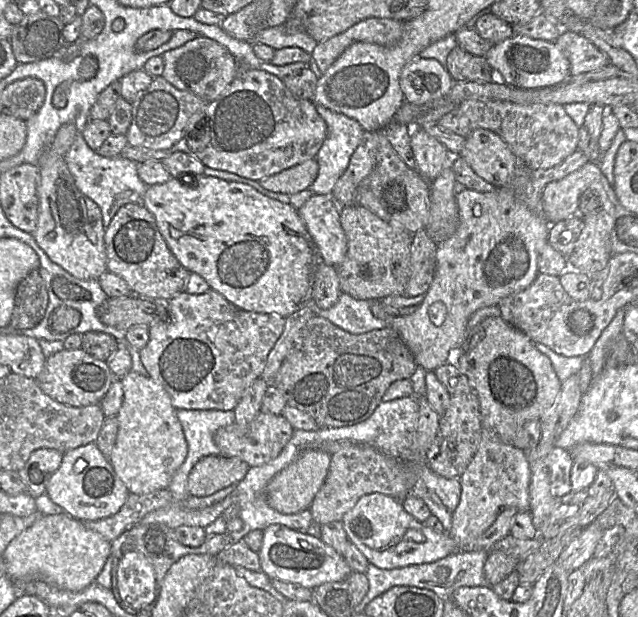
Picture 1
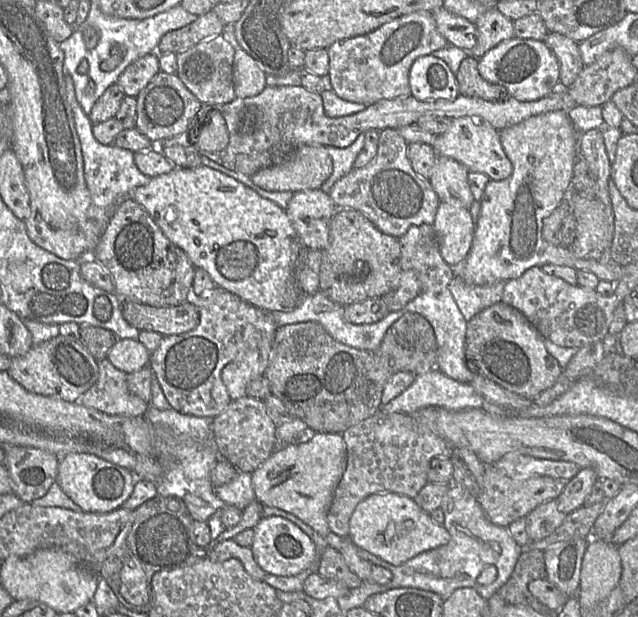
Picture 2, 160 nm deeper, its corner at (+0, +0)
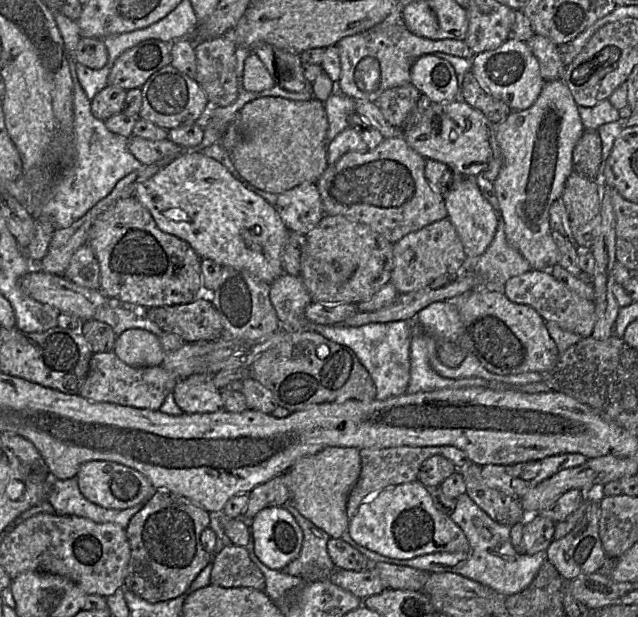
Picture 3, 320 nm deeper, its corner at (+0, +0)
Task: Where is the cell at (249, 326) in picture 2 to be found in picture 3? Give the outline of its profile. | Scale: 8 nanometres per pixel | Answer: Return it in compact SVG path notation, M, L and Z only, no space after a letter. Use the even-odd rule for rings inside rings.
M197 373L180 379L173 395L177 405L188 414L225 410L221 390L213 383L213 374Z

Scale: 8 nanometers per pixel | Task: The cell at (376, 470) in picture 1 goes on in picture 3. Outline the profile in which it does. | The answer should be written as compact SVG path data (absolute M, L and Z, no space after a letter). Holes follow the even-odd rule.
M448 445L424 447L399 446L383 449L363 448L359 450L359 454L361 458L360 475L347 499L346 510L349 522L357 512L361 502L370 493L418 480L418 472L422 463L433 455L441 455L450 460L457 470L471 462L465 452L457 447Z

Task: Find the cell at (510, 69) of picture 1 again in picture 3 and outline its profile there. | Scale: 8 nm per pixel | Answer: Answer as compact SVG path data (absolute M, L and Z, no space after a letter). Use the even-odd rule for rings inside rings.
M515 39L506 40L494 50L473 55L471 71L491 95L506 103L512 111L520 111L532 106L545 84L540 75L538 60L527 42Z

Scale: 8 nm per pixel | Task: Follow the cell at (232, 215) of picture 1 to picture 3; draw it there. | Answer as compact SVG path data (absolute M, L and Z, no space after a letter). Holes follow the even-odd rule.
M198 149L184 151L140 183L134 197L149 210L163 232L186 241L201 259L246 270L269 284L284 273L282 254L290 230L276 208L248 190L224 165Z

